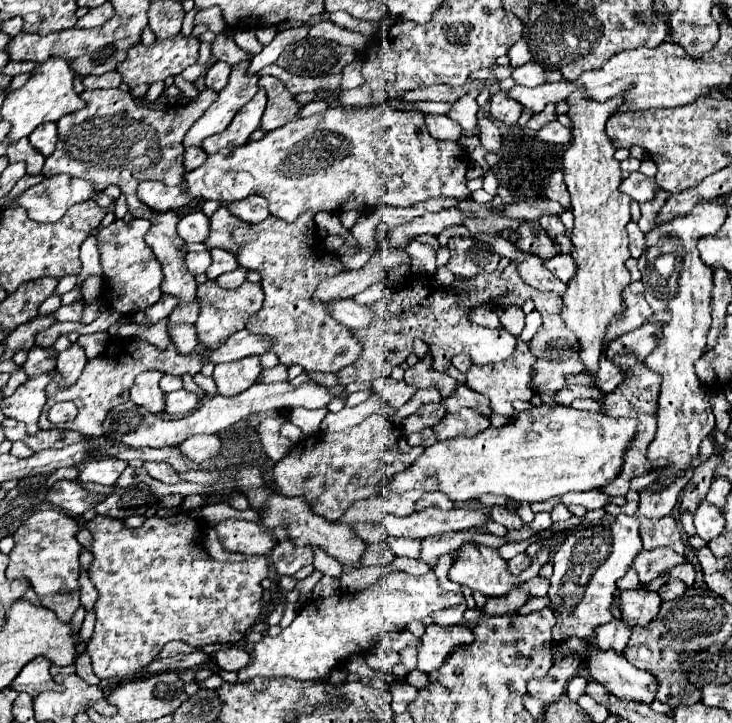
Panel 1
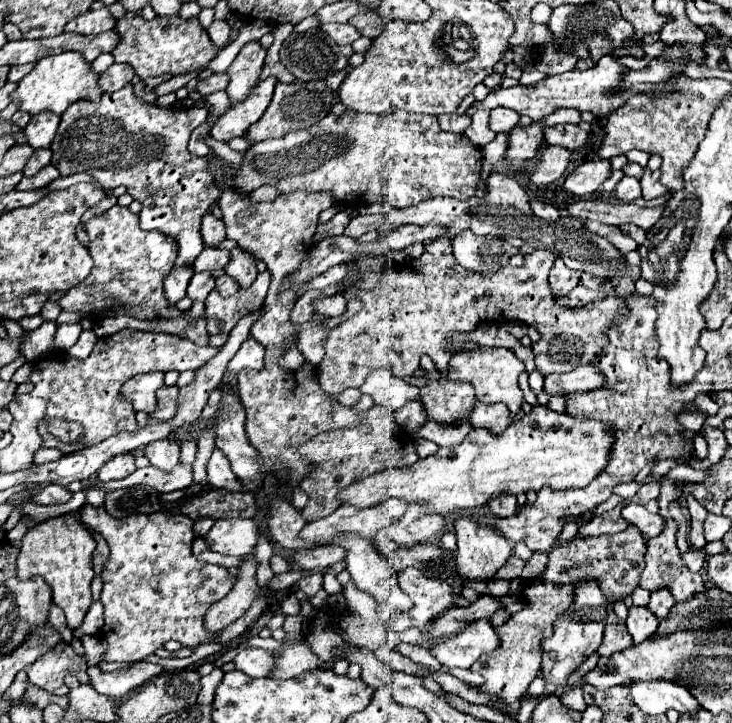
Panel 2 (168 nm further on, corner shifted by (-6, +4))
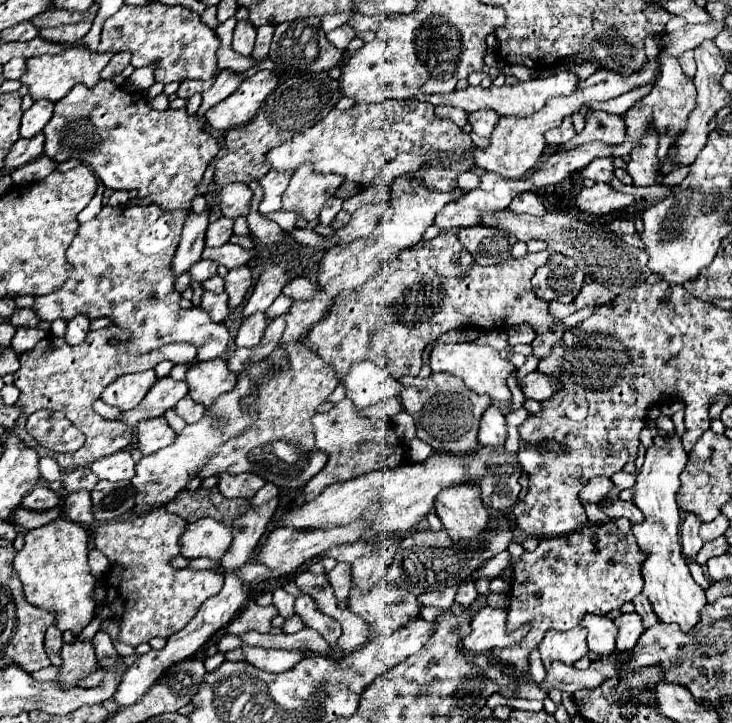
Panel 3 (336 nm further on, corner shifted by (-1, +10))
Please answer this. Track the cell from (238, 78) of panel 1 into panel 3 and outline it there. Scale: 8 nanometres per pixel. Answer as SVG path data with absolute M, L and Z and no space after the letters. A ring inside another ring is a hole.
M239 21L233 33L233 51L239 55L249 55L255 43L255 27L249 21Z

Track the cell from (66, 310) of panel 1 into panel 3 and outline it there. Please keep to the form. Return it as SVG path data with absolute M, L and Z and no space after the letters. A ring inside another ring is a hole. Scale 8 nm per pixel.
M19 327L11 339L11 347L15 349L15 353L25 353L25 351L31 351L45 337L47 333L39 327Z

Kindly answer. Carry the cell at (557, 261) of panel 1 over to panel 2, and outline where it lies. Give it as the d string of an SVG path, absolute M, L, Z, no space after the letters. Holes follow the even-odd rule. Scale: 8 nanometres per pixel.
M558 257L550 275L548 275L548 281L550 281L550 293L554 299L558 297L564 297L568 295L578 283L580 283L580 271L572 271L564 265L564 261Z

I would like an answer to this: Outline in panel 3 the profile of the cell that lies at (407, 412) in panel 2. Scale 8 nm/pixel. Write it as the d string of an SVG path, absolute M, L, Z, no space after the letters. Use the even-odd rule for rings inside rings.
M385 399L385 401L379 401L379 403L363 409L361 415L373 417L373 419L379 419L379 417L381 419L391 419L391 417L395 417L401 411L403 409L401 409L401 401L399 399Z

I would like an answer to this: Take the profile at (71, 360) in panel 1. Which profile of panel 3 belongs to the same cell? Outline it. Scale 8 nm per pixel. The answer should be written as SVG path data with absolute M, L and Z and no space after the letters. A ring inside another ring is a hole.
M77 315L67 323L65 341L69 345L79 345L87 333L89 333L89 319L85 319L85 315Z

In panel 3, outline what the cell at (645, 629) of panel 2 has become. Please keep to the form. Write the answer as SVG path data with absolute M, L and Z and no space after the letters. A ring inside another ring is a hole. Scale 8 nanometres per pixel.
M623 613L615 619L617 627L619 627L619 635L617 635L617 651L629 651L633 649L633 645L637 643L637 639L641 637L641 633L645 631L645 625L641 621L641 617L637 617L637 613Z

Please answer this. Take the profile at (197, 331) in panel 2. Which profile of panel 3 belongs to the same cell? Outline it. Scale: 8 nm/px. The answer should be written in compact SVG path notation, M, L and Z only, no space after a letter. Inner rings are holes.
M105 205L95 219L79 225L67 249L75 269L65 285L55 293L37 297L33 309L43 321L71 321L75 315L85 315L89 321L109 317L115 325L131 331L129 353L149 353L167 343L189 341L197 345L199 361L221 357L229 341L227 327L213 323L201 307L179 307L181 295L175 289L171 259L181 239L185 215L185 211L163 213L157 205Z

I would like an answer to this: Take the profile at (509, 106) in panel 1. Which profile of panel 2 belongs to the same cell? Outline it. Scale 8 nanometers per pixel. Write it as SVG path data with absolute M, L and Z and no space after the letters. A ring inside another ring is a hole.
M498 107L494 111L490 111L490 129L494 133L508 133L510 127L514 127L518 123L520 115L516 111L510 111L510 109L504 109L504 107Z

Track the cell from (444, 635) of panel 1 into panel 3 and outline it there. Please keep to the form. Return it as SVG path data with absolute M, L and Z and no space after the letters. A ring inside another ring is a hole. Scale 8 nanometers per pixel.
M489 605L481 607L471 619L471 633L463 639L463 649L469 653L485 653L495 647L513 647L529 631L529 625L519 627L517 631L507 631L505 627L507 611L493 609Z

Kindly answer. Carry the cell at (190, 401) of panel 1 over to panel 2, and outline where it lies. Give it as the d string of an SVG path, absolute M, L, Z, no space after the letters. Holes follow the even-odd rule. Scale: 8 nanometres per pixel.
M172 385L172 387L162 387L156 391L156 399L158 399L158 405L156 409L150 413L152 419L158 419L158 421L168 421L174 417L174 411L176 411L176 397L178 397L178 387Z

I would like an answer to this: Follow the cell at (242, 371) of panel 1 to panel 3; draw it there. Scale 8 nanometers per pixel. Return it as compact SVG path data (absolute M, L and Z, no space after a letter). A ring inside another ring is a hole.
M253 313L251 317L247 317L243 321L243 325L239 327L239 333L235 337L235 345L237 347L247 347L247 349L253 349L261 343L261 337L263 337L263 331L267 327L267 317L265 313Z

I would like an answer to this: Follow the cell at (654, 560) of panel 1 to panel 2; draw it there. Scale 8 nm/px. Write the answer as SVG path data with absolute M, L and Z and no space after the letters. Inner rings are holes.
M690 549L688 553L684 553L684 561L690 571L700 571L706 559L708 559L708 553L704 549Z

